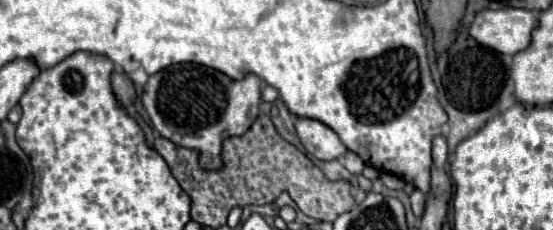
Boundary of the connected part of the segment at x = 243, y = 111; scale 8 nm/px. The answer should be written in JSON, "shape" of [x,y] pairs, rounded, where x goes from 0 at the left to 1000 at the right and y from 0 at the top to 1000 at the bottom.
{"shape":[[[353,274],[309,283],[273,326],[259,396],[259,457],[266,457],[277,552],[324,639],[363,657],[378,700],[396,683],[400,604],[439,587],[454,552],[468,483],[468,439],[472,343],[461,326],[421,352],[389,300]]]}

